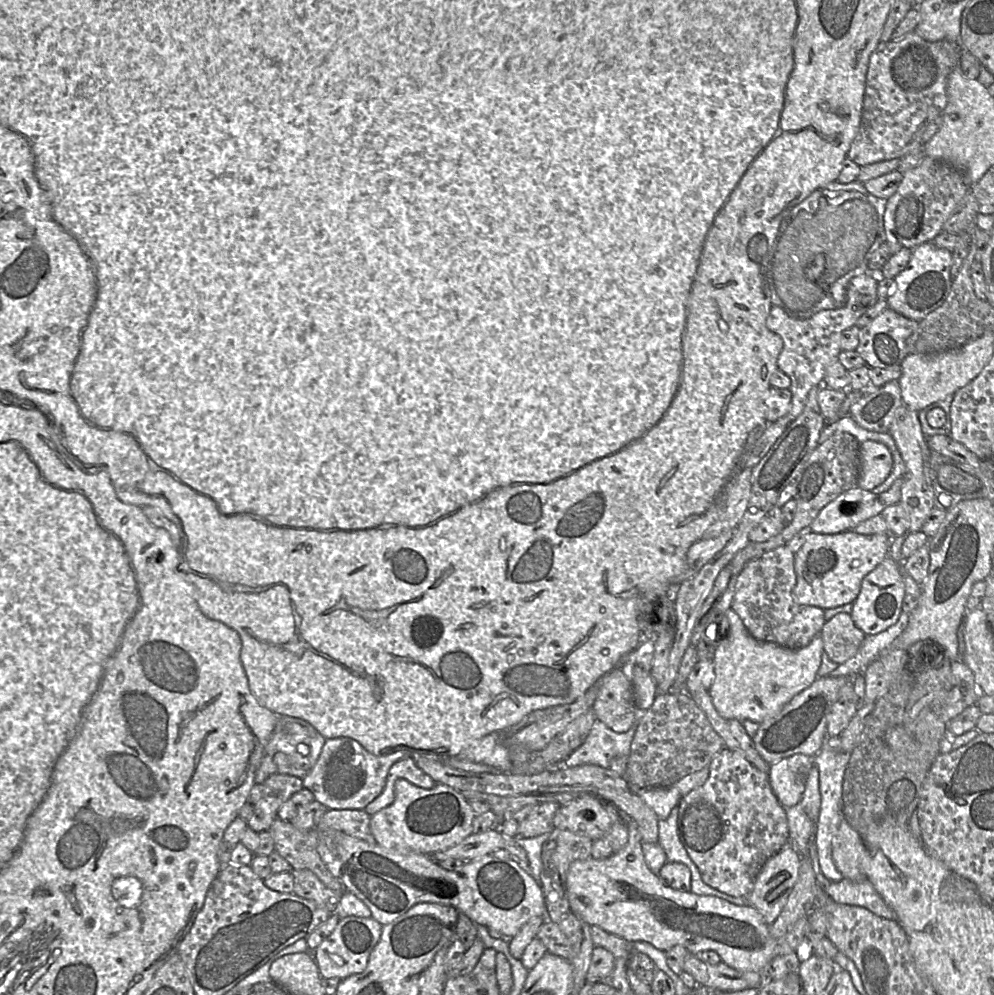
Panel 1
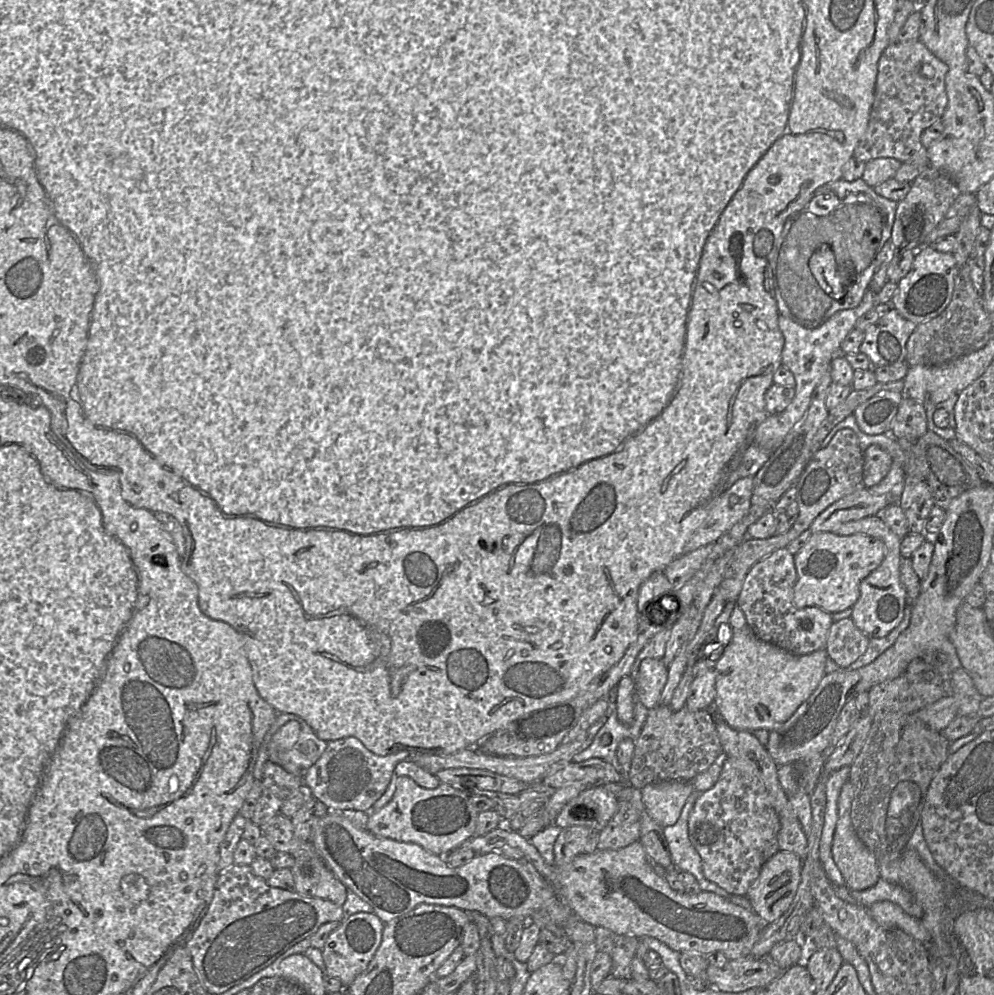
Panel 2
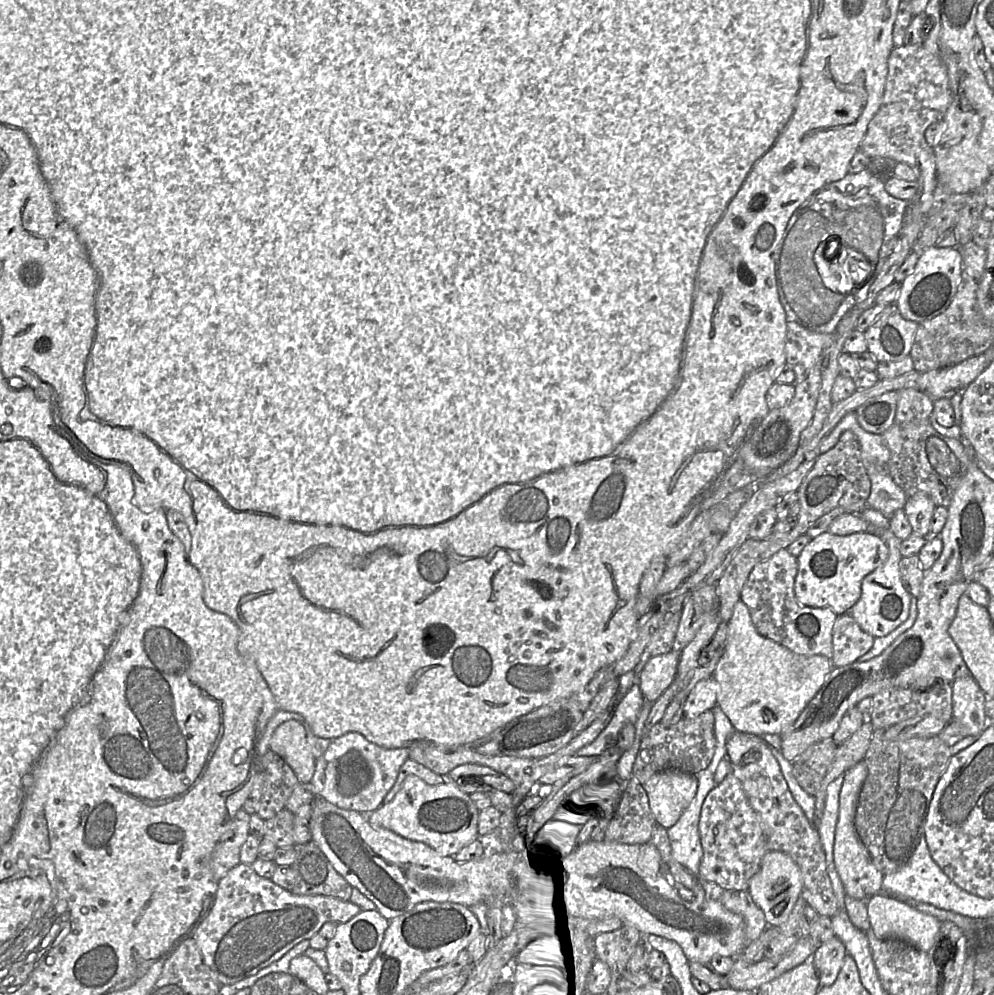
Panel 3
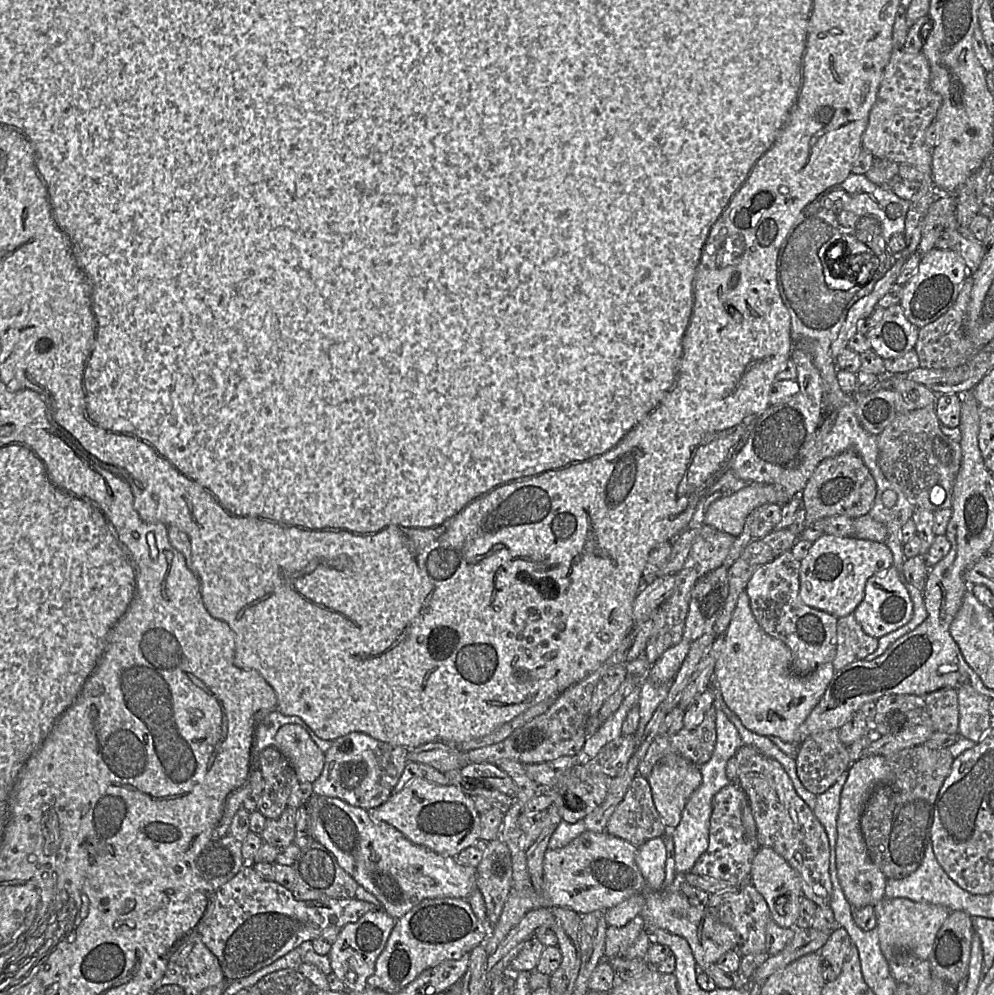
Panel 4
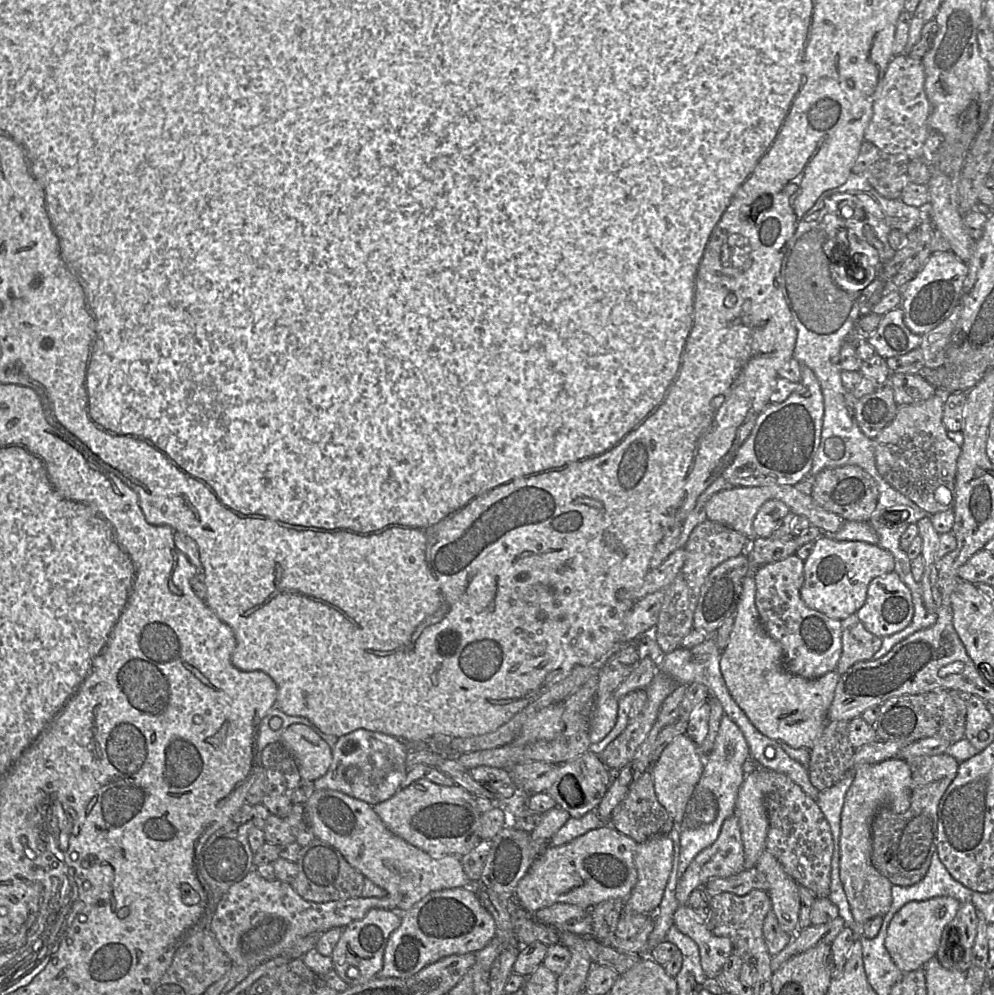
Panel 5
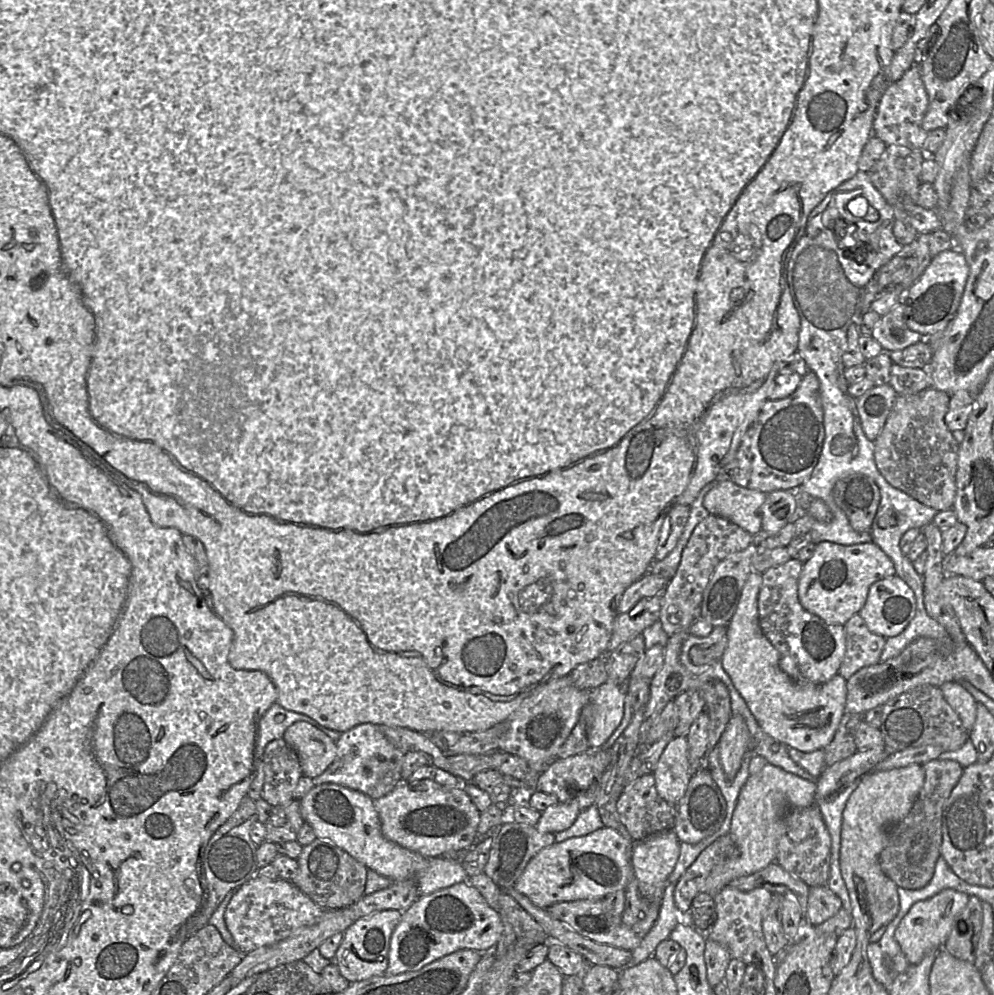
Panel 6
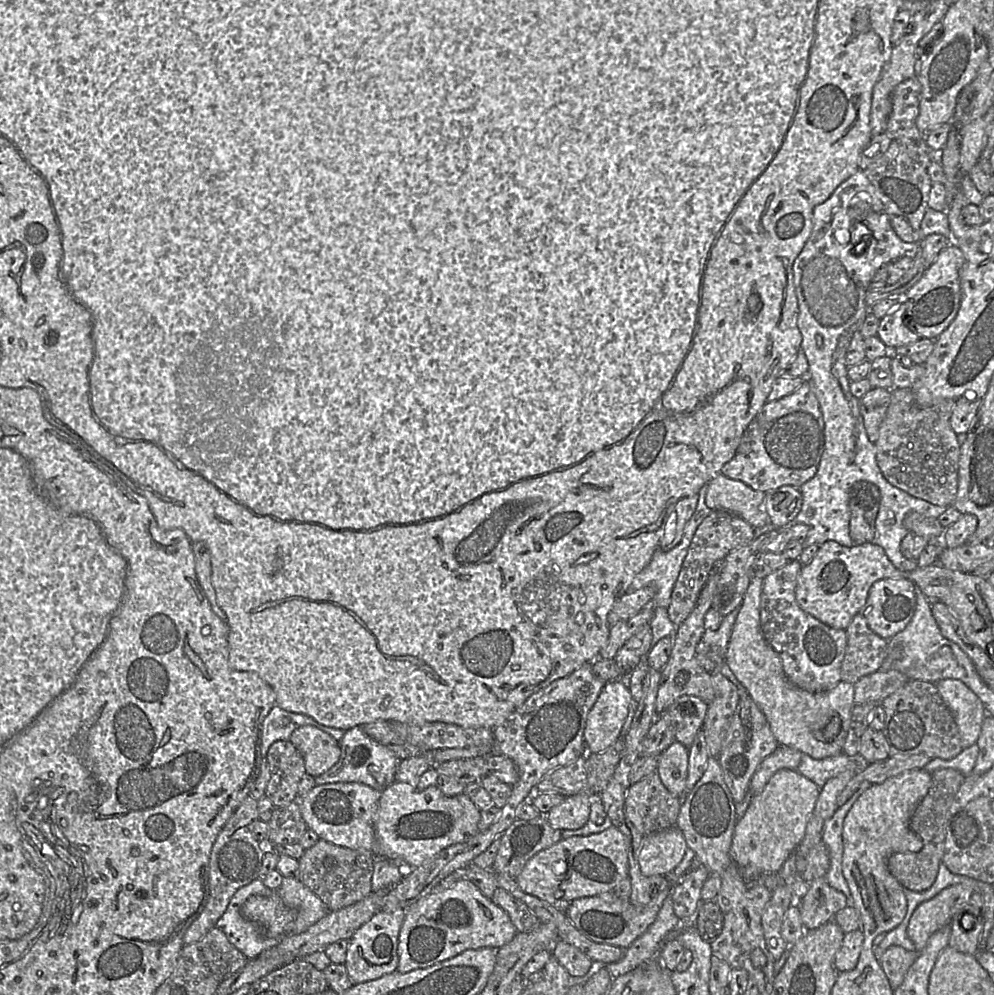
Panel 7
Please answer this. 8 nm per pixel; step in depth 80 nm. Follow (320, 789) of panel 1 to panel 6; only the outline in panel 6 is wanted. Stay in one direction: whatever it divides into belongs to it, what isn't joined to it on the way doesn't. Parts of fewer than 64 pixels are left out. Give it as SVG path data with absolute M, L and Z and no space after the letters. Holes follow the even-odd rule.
M360 724L343 732L336 743L336 757L324 773L313 778L315 786L338 784L362 792L373 800L388 794L402 780L404 754L391 744L379 728L380 725Z

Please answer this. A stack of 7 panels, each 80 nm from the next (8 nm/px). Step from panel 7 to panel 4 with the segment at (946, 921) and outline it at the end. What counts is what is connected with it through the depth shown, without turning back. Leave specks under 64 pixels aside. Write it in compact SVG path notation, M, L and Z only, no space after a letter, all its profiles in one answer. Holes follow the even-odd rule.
M884 898L873 907L877 918L879 945L886 960L896 954L912 954L922 960L928 960L937 933L951 914L944 906L916 903L903 898Z

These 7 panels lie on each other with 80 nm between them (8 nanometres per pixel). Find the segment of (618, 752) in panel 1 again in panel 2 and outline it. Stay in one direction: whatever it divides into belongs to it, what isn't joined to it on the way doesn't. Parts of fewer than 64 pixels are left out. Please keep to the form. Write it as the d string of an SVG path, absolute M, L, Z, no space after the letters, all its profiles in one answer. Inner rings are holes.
M612 689L608 695L609 707L606 722L595 735L592 743L577 753L571 762L580 763L590 758L599 758L613 766L618 766L616 749L619 743L625 738L637 740L650 710L637 699L635 693L634 718L632 723L625 725L617 718L615 699L616 692L615 689Z

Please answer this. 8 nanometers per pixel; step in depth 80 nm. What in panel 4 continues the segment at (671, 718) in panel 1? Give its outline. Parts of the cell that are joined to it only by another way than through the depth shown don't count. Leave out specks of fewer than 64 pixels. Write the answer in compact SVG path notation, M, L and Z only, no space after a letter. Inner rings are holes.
M711 707L703 721L693 729L683 728L673 735L658 735L638 766L638 776L648 778L655 764L664 756L676 753L698 767L707 763L717 742L716 711Z

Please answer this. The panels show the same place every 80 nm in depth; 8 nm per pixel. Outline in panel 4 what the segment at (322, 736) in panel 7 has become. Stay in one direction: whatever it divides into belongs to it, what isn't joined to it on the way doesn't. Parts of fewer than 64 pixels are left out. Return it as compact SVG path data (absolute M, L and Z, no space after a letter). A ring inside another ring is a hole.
M301 725L281 726L275 735L274 746L288 759L299 782L313 783L321 775L325 753Z

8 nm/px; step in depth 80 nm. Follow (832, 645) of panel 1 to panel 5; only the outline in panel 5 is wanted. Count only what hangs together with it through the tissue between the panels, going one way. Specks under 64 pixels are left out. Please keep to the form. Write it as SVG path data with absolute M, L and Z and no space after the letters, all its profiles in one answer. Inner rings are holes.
M856 613L841 620L841 627L842 652L836 666L839 675L857 662L873 660L882 644L882 638L869 632Z

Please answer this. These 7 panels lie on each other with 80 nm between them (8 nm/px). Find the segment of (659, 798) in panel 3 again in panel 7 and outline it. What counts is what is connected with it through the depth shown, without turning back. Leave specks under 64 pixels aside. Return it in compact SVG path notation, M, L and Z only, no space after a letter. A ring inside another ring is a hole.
M677 740L659 756L656 772L664 786L676 796L687 792L688 764L689 750Z

